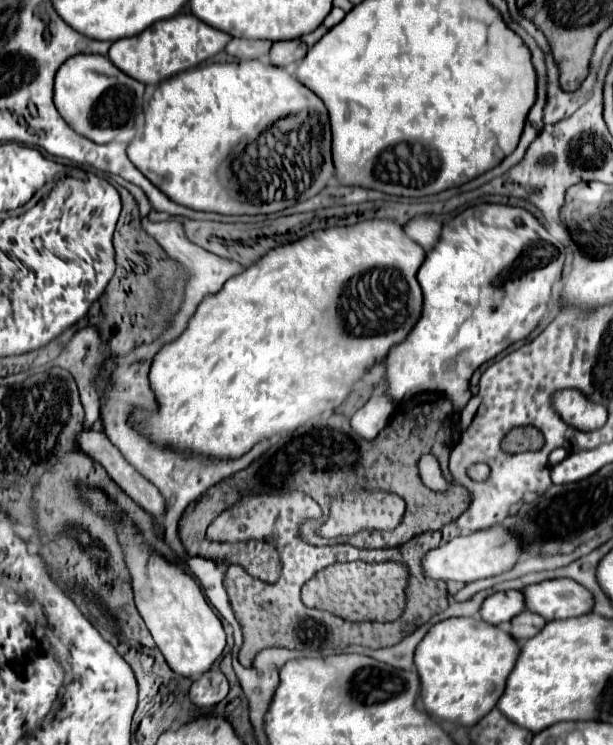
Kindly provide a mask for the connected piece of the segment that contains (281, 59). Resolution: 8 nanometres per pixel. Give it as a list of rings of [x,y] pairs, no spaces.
[[[300,39],[278,41],[270,49],[270,63],[276,67],[286,67],[290,63],[298,63],[306,55],[306,45]]]

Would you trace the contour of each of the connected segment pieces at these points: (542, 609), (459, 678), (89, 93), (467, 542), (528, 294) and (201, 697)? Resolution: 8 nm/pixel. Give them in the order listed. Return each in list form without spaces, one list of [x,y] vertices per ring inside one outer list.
[[[554,579],[522,589],[526,611],[544,617],[546,621],[570,619],[590,613],[592,595],[576,581]]]
[[[456,617],[432,625],[414,651],[414,665],[420,677],[420,701],[424,711],[434,719],[454,721],[464,727],[476,725],[496,705],[502,689],[506,687],[506,677],[514,667],[514,657],[518,657],[518,649],[518,643],[506,631],[494,625],[486,625],[482,619]]]
[[[74,55],[56,73],[54,105],[62,119],[82,137],[108,143],[120,127],[134,127],[144,107],[144,85],[110,63],[104,55]]]
[[[492,527],[492,529],[474,531],[470,535],[460,535],[452,541],[448,541],[446,545],[440,545],[440,547],[428,551],[422,557],[420,569],[426,579],[470,583],[470,581],[494,577],[494,575],[500,575],[500,573],[512,569],[520,555],[522,555],[522,549],[518,549],[518,545],[514,545],[514,541],[510,541],[510,537],[506,537],[506,527]]]
[[[480,203],[450,219],[442,227],[438,243],[426,253],[426,259],[418,269],[418,283],[424,293],[422,315],[406,341],[394,345],[382,363],[378,363],[378,367],[384,369],[382,387],[386,389],[386,395],[398,405],[412,395],[442,393],[450,397],[454,409],[464,409],[472,397],[468,389],[472,373],[512,343],[528,337],[546,313],[552,285],[562,273],[564,257],[564,245],[550,237],[546,229],[520,207]]]
[[[212,669],[190,687],[190,701],[196,707],[214,707],[228,695],[228,681],[220,669]]]

